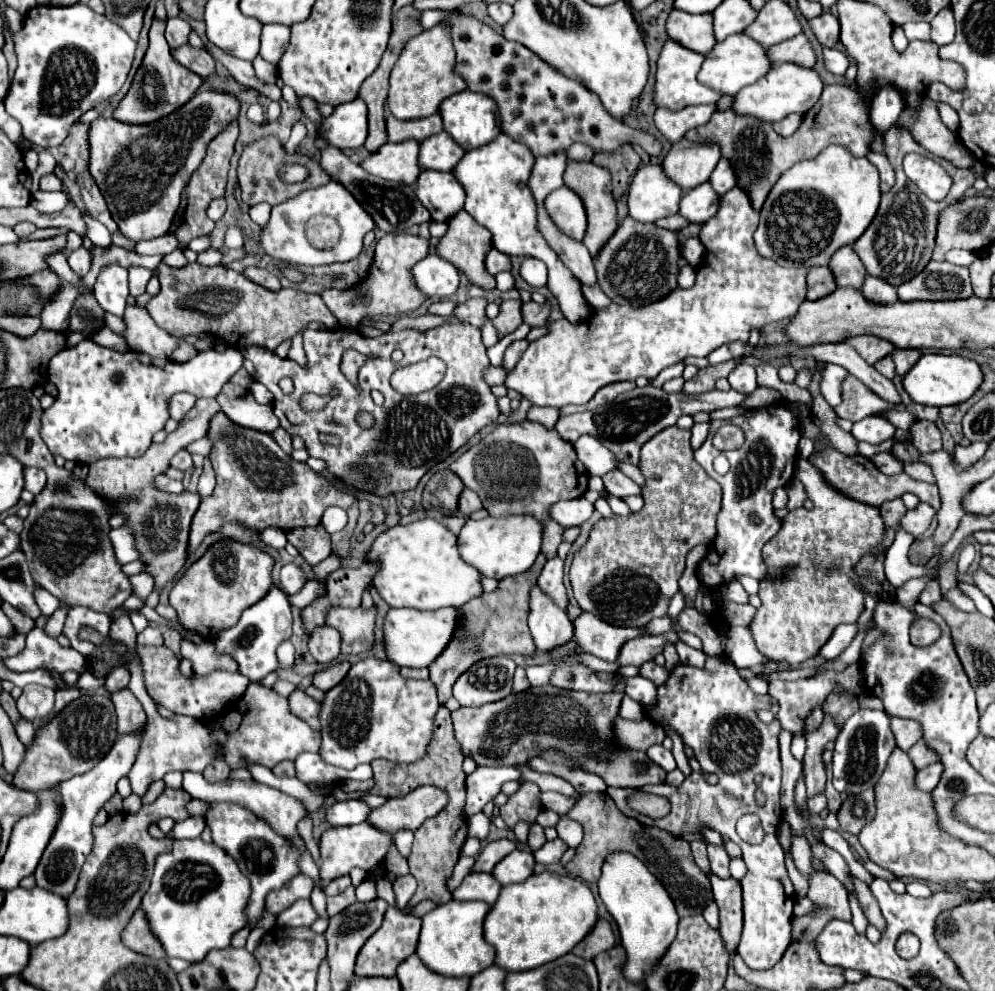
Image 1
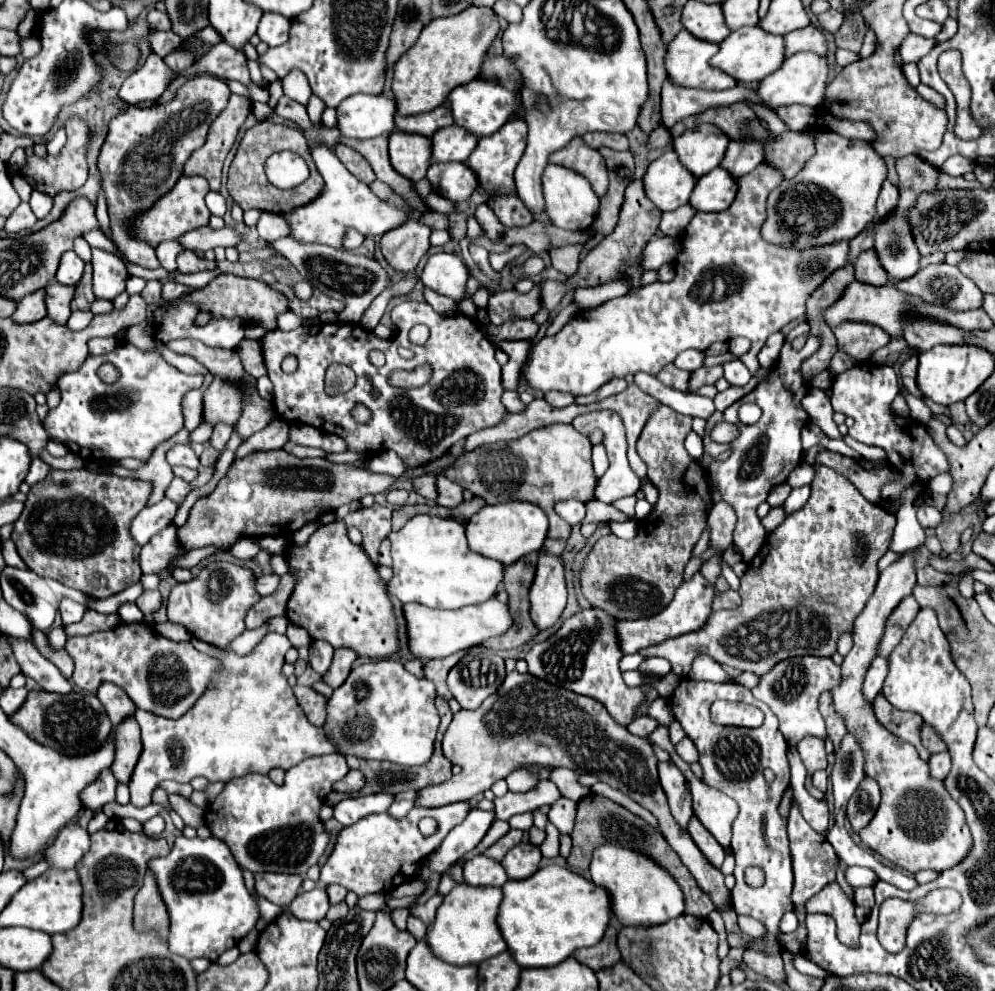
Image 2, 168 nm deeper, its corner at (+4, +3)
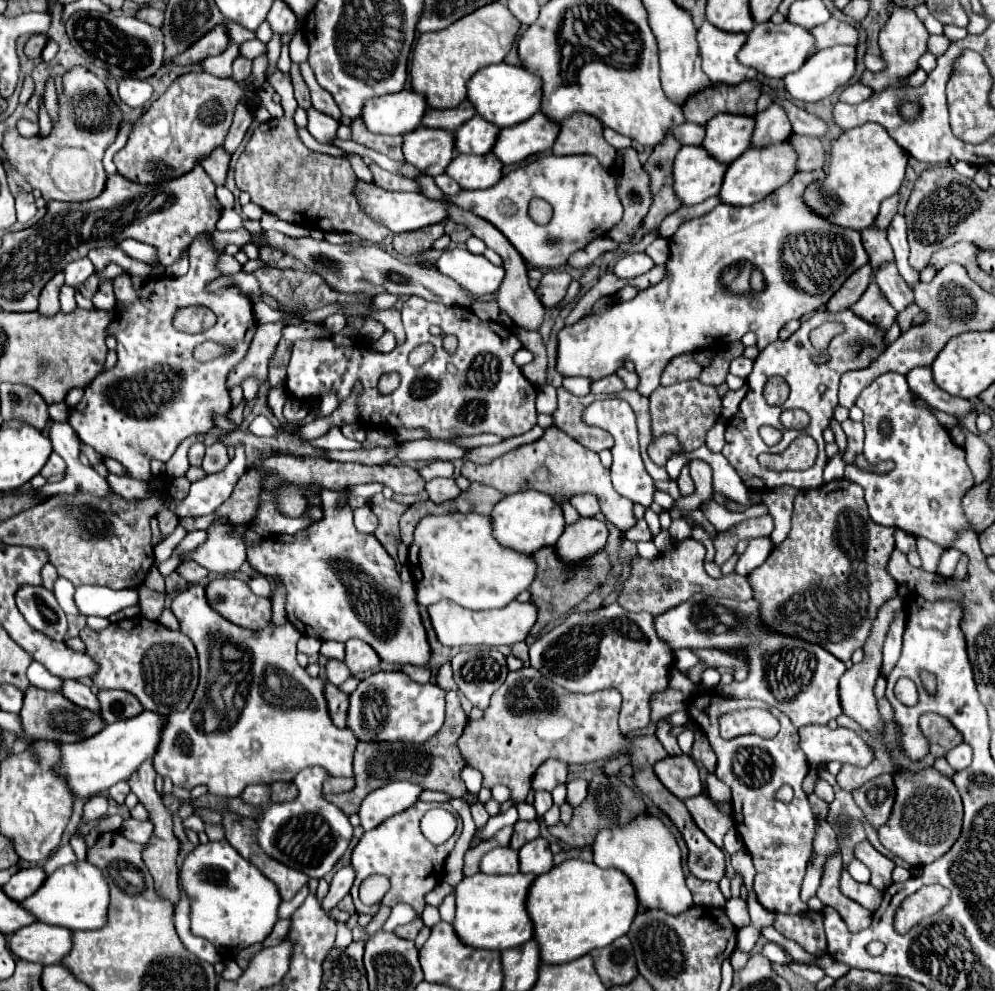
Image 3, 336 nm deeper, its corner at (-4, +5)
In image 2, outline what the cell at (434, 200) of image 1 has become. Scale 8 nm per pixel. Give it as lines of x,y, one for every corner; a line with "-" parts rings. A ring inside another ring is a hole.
432,163
426,173
426,179
438,189
438,193
442,193
442,197
448,197
454,203
468,199
478,187
474,173
464,163

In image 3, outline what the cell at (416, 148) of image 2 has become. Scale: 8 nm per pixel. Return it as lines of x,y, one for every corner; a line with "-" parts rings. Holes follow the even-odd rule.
418,127
404,137
404,157
430,177
442,175
454,159
454,133

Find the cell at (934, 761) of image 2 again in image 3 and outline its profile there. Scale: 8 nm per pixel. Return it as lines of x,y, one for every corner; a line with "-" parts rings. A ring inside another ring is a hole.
960,743
958,747
954,747
948,755
946,755
948,763
960,771
960,769
966,769
970,763
972,763
972,747
968,743

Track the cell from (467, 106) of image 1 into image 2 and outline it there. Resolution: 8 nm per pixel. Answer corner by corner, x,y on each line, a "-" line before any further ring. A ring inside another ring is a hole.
472,79
470,83
452,89
452,93
448,95
448,105
452,111
454,123
458,127
464,127
468,133
472,133
476,137
488,137
488,135
496,133
514,115
518,97
516,97
516,93
504,89
498,81

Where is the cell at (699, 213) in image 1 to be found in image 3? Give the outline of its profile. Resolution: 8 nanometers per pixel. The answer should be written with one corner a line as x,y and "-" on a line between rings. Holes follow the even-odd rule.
790,137
784,139
782,143
776,143
776,145
772,143
770,147
750,147
734,163
730,163
724,175
724,183
720,187
722,203
754,205
762,201
764,197
772,195
778,187
786,185
794,177
794,171
798,171
796,163
798,163
798,153
794,151

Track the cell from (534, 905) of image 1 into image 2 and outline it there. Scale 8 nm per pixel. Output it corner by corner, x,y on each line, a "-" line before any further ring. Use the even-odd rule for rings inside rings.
548,865
544,869
538,869
532,877
522,879
522,881
506,881
506,885
502,885
502,893
504,897
498,909
496,923
508,945
510,955
524,969
526,967
552,967
564,961
566,957
570,957
574,949
596,945
602,939
604,929
610,919
608,893
602,887
586,881
582,875
558,865

